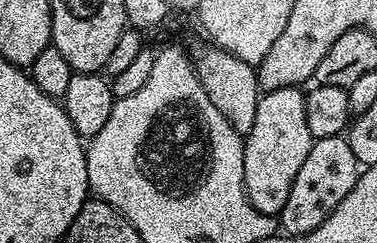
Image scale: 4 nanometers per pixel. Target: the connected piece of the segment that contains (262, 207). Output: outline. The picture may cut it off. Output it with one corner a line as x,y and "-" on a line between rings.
297,86
265,91
258,99
255,122
244,141
244,188
252,208
261,214
281,215
284,200
292,192
292,180
296,180
296,172
300,172
300,164
314,143
312,132
308,132
305,93

